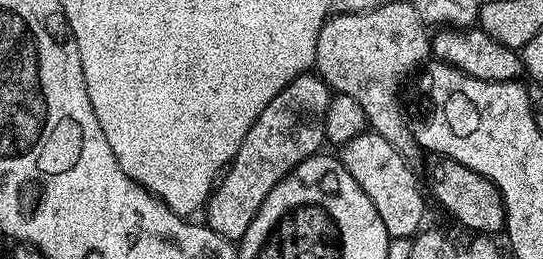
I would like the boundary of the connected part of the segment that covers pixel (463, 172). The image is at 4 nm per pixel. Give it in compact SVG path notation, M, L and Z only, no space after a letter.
M435 156L430 160L432 162L427 166L427 178L425 174L425 186L430 197L432 194L447 213L452 214L465 229L471 230L467 232L479 236L495 236L498 230L500 233L504 229L503 198L492 182L452 158Z

